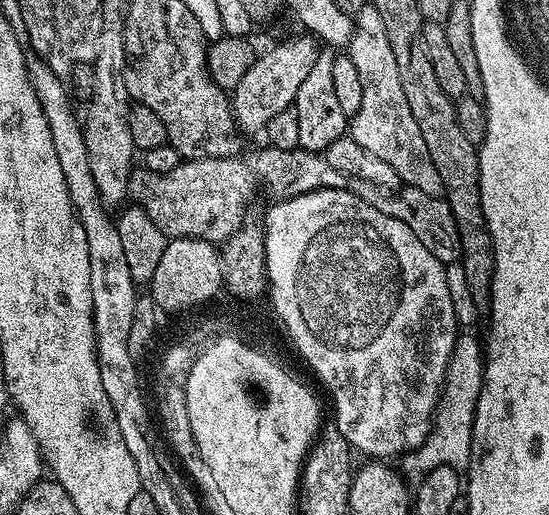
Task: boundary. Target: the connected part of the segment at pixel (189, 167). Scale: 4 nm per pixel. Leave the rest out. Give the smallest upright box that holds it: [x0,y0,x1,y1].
[127,145,461,264]

